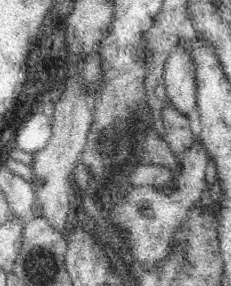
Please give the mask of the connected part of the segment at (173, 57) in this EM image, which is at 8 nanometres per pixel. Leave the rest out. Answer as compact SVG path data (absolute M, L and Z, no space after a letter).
M178 43L173 52L164 64L165 96L173 109L189 115L196 106L196 66L185 43Z

